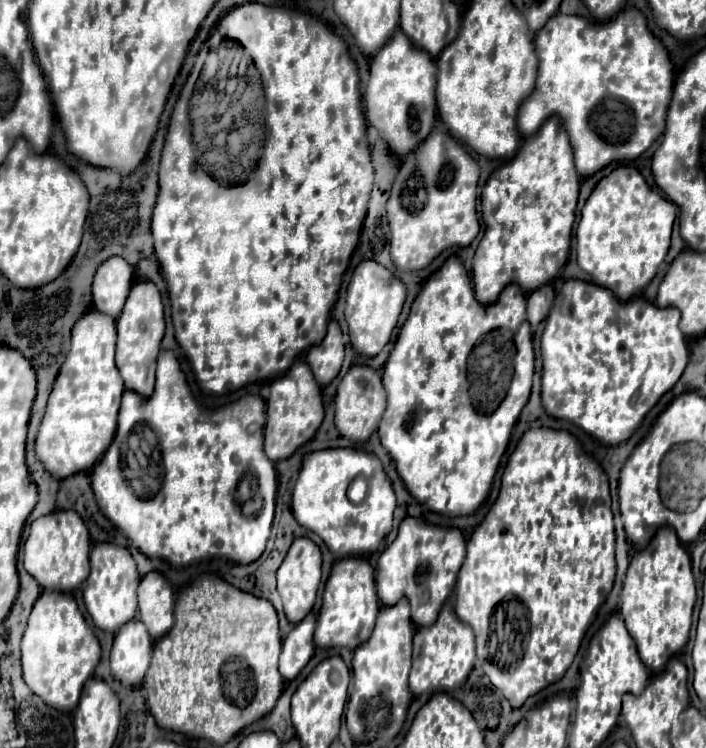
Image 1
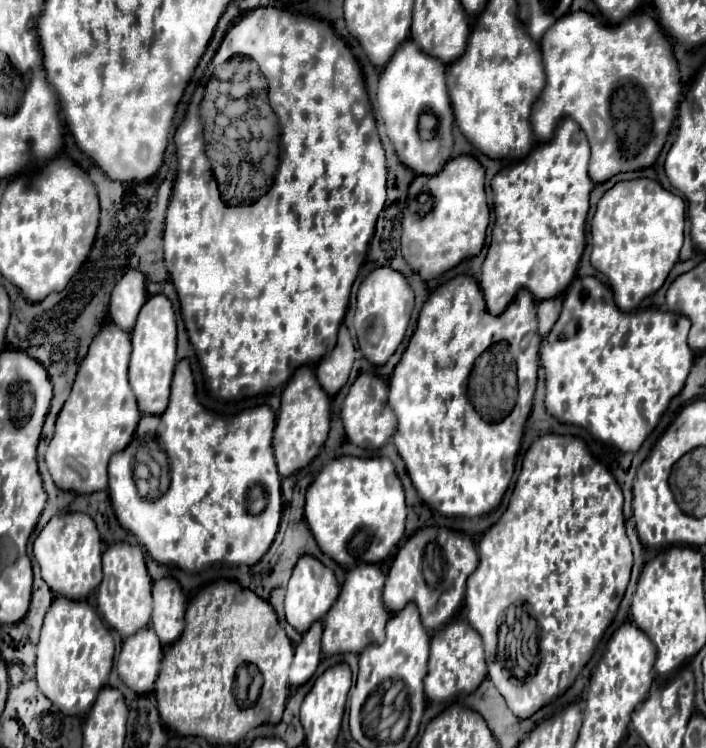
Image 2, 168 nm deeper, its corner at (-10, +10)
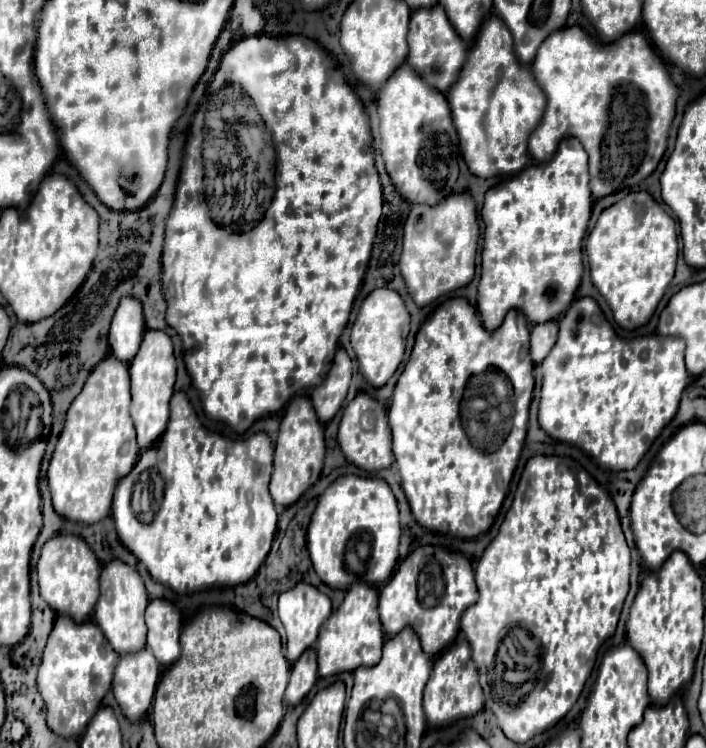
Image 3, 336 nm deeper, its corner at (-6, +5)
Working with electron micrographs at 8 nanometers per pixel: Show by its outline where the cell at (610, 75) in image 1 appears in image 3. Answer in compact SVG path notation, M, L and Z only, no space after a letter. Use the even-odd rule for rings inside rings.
M564 27L540 45L532 73L546 95L542 121L528 141L528 151L538 163L554 155L560 139L578 137L590 157L594 199L630 189L658 167L676 113L678 89L646 35L630 31L624 39L604 45L580 27Z

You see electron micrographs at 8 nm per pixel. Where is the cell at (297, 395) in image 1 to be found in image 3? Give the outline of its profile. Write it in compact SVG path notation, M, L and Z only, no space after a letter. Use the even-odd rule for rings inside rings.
M294 397L292 403L284 409L284 417L280 423L276 451L274 451L274 473L270 481L270 495L272 501L280 507L294 505L320 477L324 465L324 427L316 419L314 407L308 397Z

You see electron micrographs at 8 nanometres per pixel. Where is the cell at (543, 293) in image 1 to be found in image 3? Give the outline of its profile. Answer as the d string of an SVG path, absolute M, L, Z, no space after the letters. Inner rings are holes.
M558 321L542 323L542 325L532 327L532 333L530 333L530 355L532 355L532 361L536 365L546 359L548 351L556 343L556 335L558 335Z

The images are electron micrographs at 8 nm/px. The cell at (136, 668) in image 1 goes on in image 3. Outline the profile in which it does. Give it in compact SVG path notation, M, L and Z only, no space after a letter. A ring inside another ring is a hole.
M148 649L138 651L136 655L120 657L114 673L112 693L130 723L140 721L148 713L158 679L160 665Z

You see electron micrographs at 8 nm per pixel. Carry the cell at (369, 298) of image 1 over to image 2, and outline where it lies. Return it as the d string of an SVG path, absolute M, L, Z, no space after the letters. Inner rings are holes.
M378 266L362 280L356 296L354 326L358 334L358 346L372 364L376 366L384 364L400 346L400 342L406 336L412 308L414 308L414 292L402 272L392 270L390 266Z

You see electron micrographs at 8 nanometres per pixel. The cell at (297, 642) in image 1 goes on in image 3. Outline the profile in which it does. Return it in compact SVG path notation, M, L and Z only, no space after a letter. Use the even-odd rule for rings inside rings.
M308 649L294 665L292 665L292 675L286 687L286 703L288 705L298 705L314 687L316 683L316 651Z

